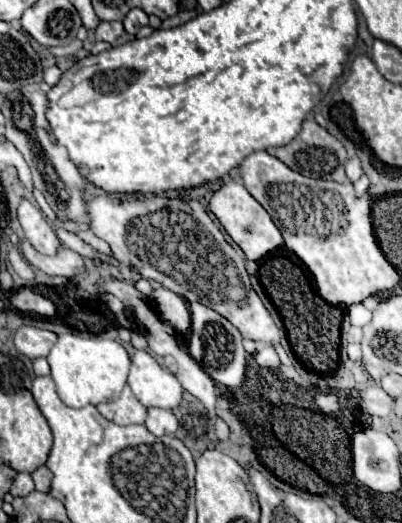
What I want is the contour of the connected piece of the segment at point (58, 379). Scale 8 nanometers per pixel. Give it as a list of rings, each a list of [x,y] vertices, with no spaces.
[[[75,333],[59,335],[59,341],[53,345],[49,357],[51,377],[57,385],[57,395],[69,407],[99,405],[103,401],[117,399],[129,373],[129,355],[125,347],[111,339],[81,337]]]

